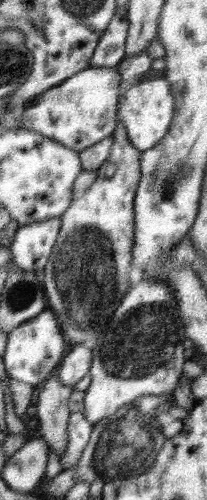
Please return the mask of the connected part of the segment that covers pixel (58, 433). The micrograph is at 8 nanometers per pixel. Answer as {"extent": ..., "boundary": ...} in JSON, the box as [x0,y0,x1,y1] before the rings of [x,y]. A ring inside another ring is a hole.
{"extent":[37,370,72,458],"boundary":[[[57,370],[45,381],[37,402],[37,418],[42,438],[61,458],[67,446],[67,421],[71,414],[68,402],[72,386],[61,383]]]}

